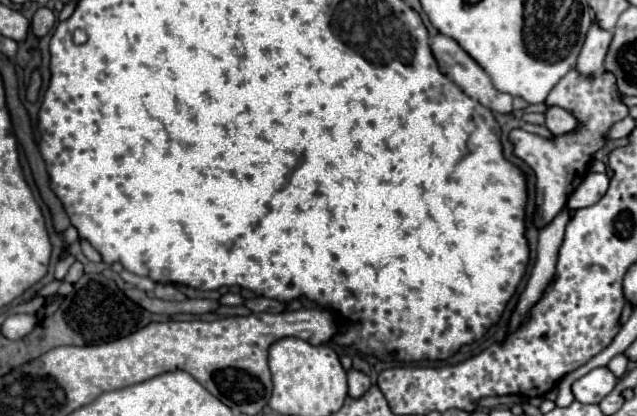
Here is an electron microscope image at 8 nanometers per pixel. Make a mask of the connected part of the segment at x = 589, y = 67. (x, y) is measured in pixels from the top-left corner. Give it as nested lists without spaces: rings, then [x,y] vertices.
[[[593,21],[585,45],[581,49],[581,55],[575,63],[575,67],[583,73],[583,75],[595,75],[603,69],[603,59],[607,55],[609,43],[611,43],[611,31],[605,31],[599,27],[597,21]]]

